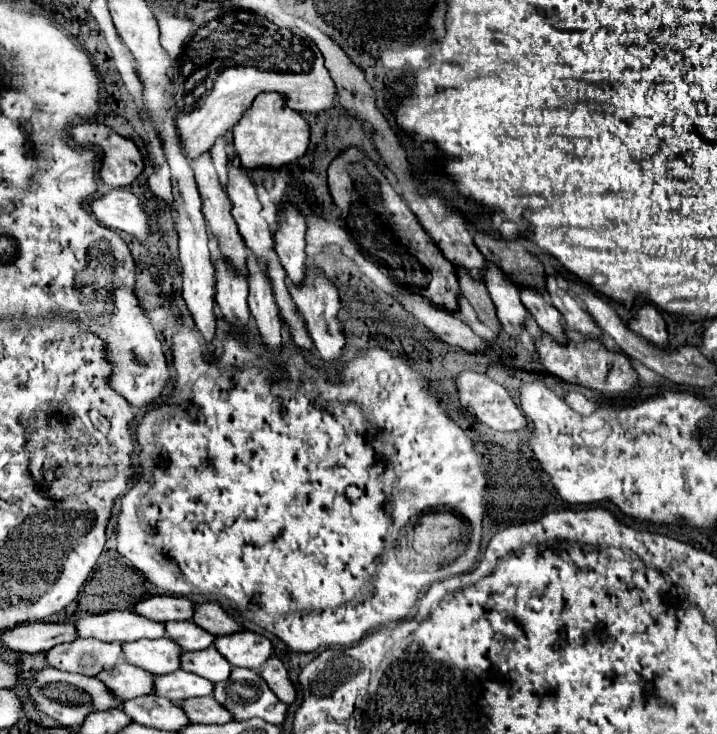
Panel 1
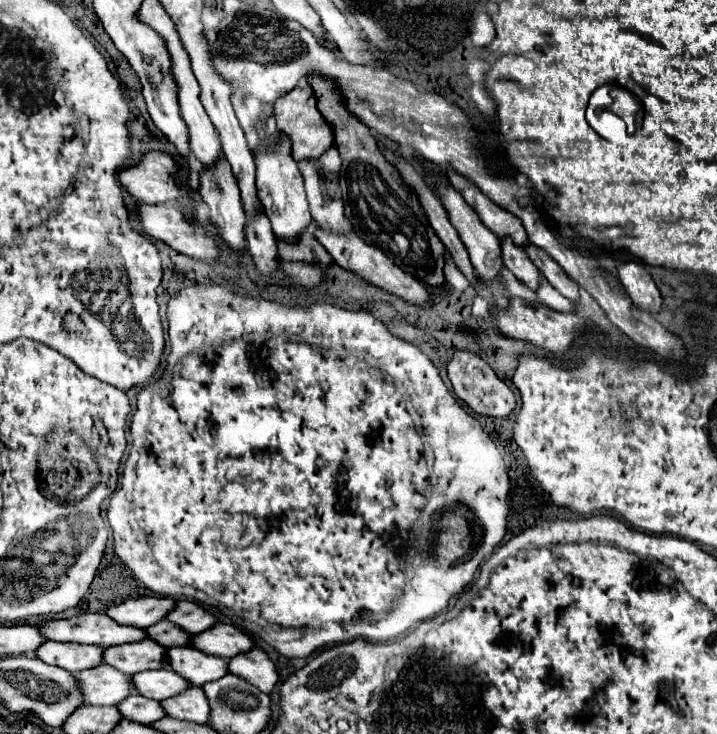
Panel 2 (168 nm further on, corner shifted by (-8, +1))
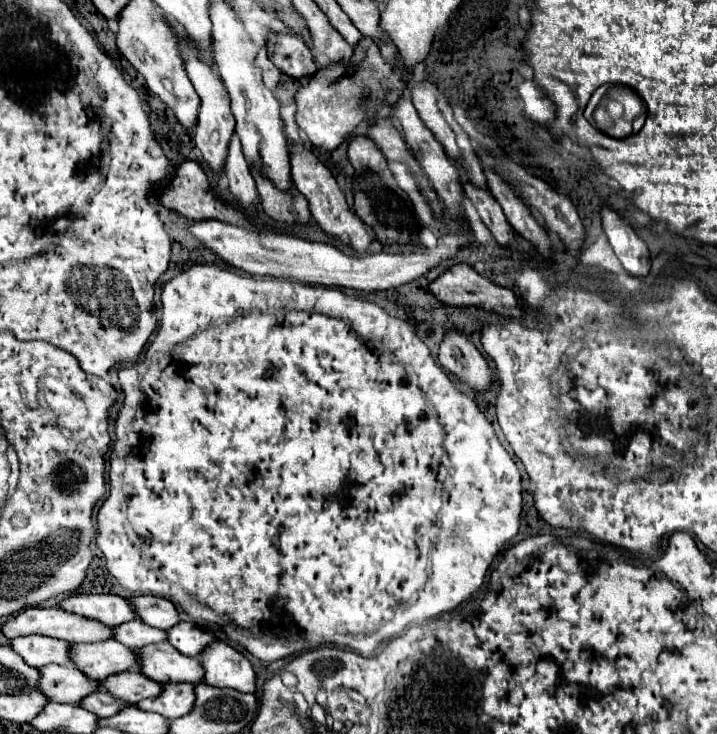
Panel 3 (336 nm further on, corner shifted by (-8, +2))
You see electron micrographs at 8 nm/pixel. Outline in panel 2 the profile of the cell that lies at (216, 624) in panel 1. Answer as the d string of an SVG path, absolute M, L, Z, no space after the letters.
M178 601L176 603L176 611L172 611L172 615L168 615L168 621L180 625L182 629L186 629L192 635L198 635L200 631L208 631L210 627L214 627L218 623L218 619L204 609L202 605L194 603L194 601Z

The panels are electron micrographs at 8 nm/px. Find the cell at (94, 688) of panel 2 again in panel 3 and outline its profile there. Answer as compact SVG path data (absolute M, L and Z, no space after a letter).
M42 666L40 670L40 682L38 690L50 700L50 702L62 702L62 704L76 704L88 690L98 690L98 682L88 682L84 674L76 674L72 666Z

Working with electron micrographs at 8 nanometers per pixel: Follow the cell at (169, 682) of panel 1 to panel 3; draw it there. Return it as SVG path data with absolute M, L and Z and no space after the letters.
M124 670L112 674L100 682L100 688L132 706L144 698L154 698L156 694L160 694L160 684L144 678L144 674L140 674L138 670Z

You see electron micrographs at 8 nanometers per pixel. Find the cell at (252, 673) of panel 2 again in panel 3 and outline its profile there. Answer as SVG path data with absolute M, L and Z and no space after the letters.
M212 642L200 652L204 682L210 686L232 688L238 692L254 692L256 678L250 662L226 642Z

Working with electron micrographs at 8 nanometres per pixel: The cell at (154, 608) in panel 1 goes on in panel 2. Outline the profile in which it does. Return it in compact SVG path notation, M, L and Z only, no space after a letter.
M140 597L114 605L106 613L112 615L112 619L116 619L118 623L146 629L166 619L168 613L174 611L174 607L176 601L172 597Z

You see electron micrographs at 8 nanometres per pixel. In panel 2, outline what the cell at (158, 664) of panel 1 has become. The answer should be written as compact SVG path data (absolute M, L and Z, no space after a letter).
M142 639L136 643L124 643L104 649L104 663L110 663L122 673L134 675L140 671L166 667L168 659L166 649L160 643L152 639Z

